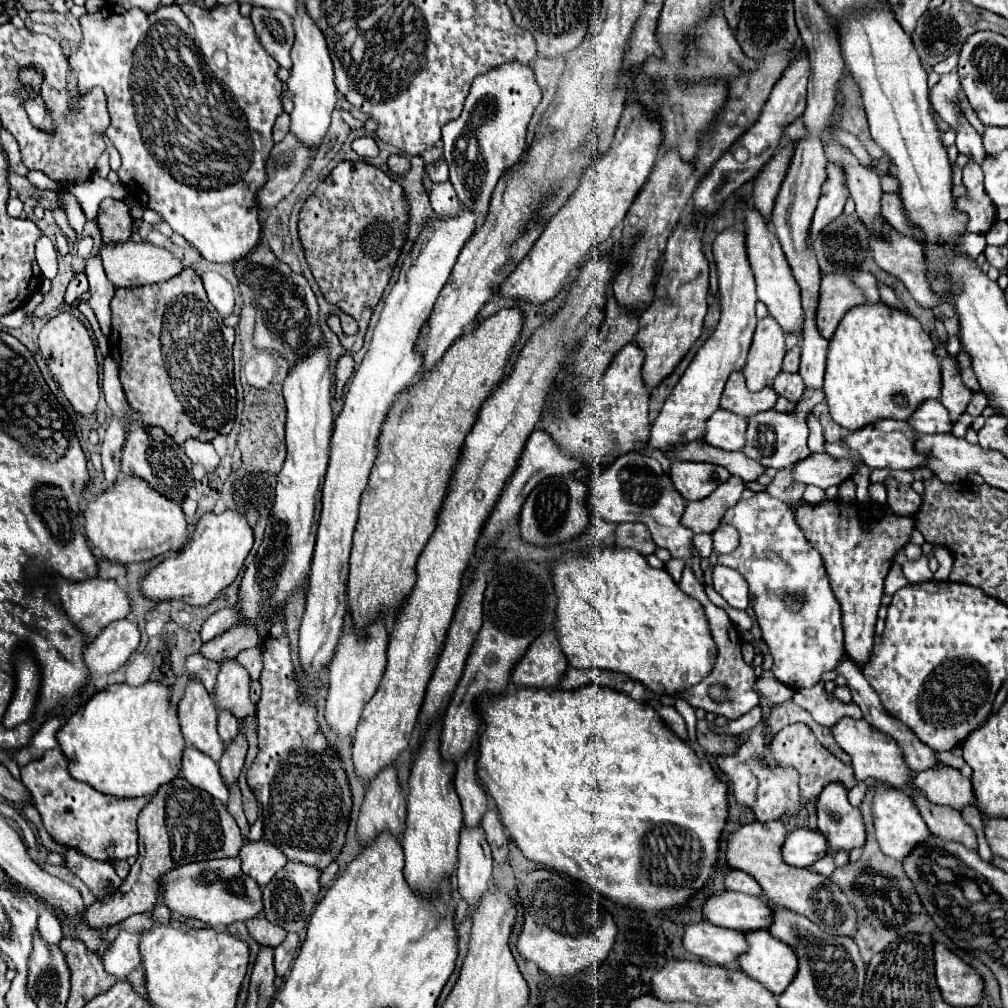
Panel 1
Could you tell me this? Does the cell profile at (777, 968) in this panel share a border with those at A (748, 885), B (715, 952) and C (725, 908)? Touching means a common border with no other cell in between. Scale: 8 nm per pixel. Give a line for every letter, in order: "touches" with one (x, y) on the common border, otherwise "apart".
A: apart
B: touches (746, 951)
C: touches (756, 929)

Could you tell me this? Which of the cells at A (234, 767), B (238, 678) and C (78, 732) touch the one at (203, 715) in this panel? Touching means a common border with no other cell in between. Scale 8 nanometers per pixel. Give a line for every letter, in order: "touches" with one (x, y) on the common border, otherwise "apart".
A: touches (222, 753)
B: touches (214, 701)
C: touches (180, 726)

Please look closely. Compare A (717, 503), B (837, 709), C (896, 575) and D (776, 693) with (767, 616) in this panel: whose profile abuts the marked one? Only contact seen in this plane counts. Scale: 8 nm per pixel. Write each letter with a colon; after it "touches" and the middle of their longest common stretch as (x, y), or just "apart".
A: touches (729, 509)
B: touches (808, 687)
C: apart
D: touches (782, 682)

